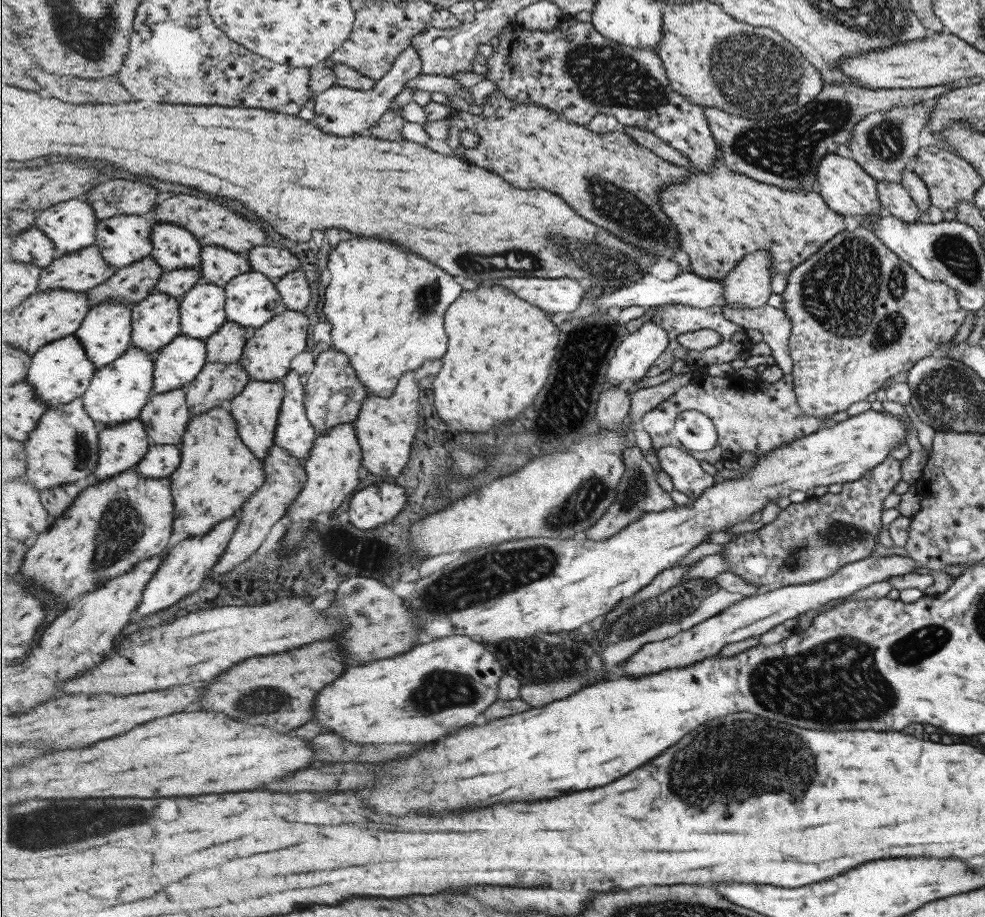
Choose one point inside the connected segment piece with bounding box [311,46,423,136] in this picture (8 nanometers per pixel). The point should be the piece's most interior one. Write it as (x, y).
(344, 111)

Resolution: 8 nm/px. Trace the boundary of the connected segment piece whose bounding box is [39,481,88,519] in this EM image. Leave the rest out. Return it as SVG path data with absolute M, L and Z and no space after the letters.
M77 481L76 483L62 484L52 489L43 489L39 493L48 513L55 519L60 519L87 487L88 484L85 481Z

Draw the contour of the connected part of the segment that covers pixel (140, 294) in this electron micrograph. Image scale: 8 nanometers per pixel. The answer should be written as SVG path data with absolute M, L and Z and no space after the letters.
M146 256L128 267L118 269L113 277L87 292L93 305L109 299L117 299L131 307L145 300L155 291L164 268L153 258Z

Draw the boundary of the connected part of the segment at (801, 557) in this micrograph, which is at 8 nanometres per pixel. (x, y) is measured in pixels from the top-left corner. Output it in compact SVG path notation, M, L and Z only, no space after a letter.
M887 455L883 462L868 470L857 480L843 483L839 493L827 492L815 499L806 498L801 503L790 503L781 509L773 522L767 522L753 532L739 533L730 543L724 545L724 560L730 566L730 570L743 580L767 590L827 578L843 565L874 554L872 550L878 542L877 535L882 527L881 502L885 496L893 492L893 487L899 480L901 480L900 461Z

